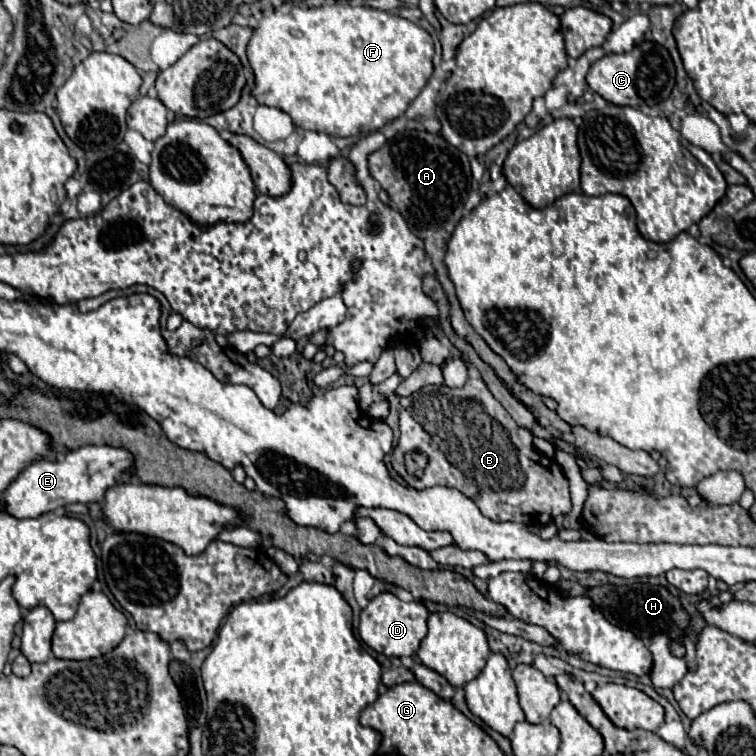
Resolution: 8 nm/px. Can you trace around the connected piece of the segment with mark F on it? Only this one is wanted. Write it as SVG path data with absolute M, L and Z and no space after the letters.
M334 4L292 8L290 14L274 12L274 16L262 18L250 38L246 56L254 72L252 96L258 104L280 108L302 130L348 138L376 132L406 112L432 74L434 46L430 34L406 18L368 6Z

